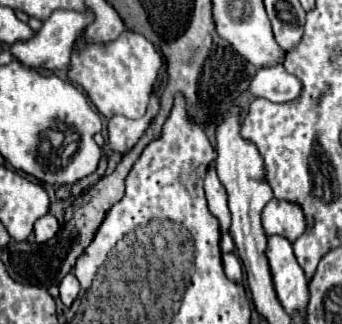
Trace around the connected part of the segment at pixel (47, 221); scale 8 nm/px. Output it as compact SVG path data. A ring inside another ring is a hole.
M45 215L41 219L35 221L35 241L37 243L45 243L47 239L51 239L55 233L59 231L59 223L53 215Z

